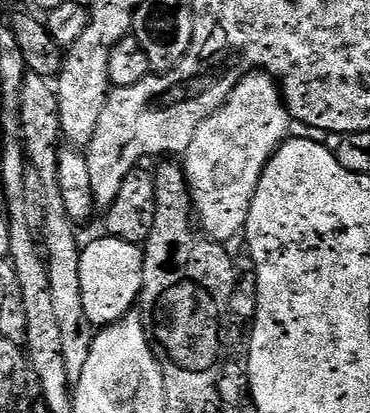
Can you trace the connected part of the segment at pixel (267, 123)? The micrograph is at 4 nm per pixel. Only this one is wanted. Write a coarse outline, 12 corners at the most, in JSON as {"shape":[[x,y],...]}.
{"shape":[[247,73],[182,164],[212,240],[243,234],[288,140],[276,78]]}

